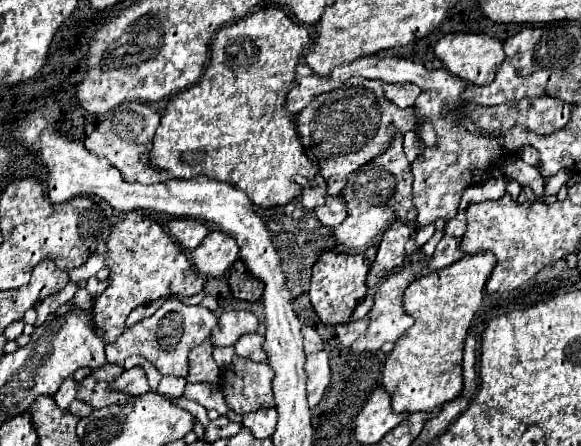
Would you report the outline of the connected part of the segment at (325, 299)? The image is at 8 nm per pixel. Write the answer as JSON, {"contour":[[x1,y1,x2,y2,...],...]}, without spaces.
{"contour":[[334,250,324,252,312,270,310,302,324,324,344,324,350,320,356,304,366,296,366,274,368,260,364,254,338,254]]}

